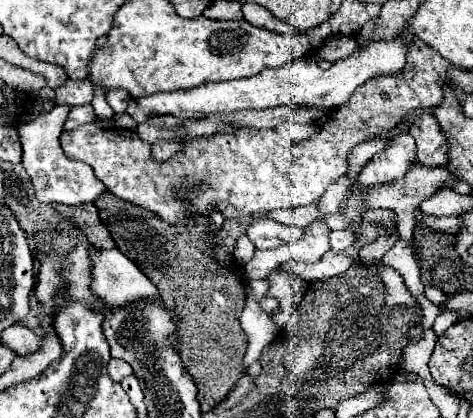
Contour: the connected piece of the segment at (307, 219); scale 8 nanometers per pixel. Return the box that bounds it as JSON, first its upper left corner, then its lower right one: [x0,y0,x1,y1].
[268,204,324,226]

